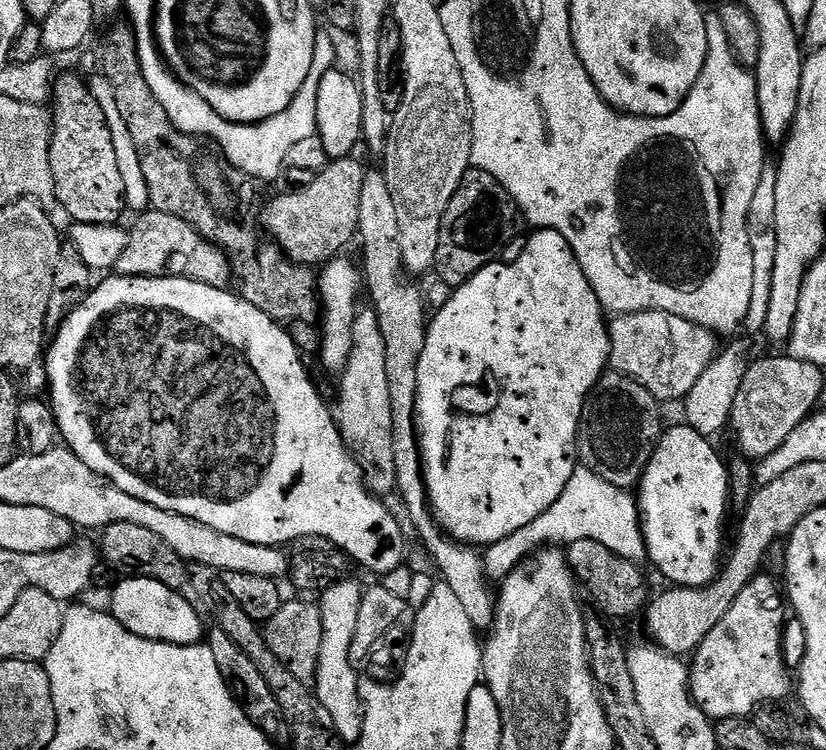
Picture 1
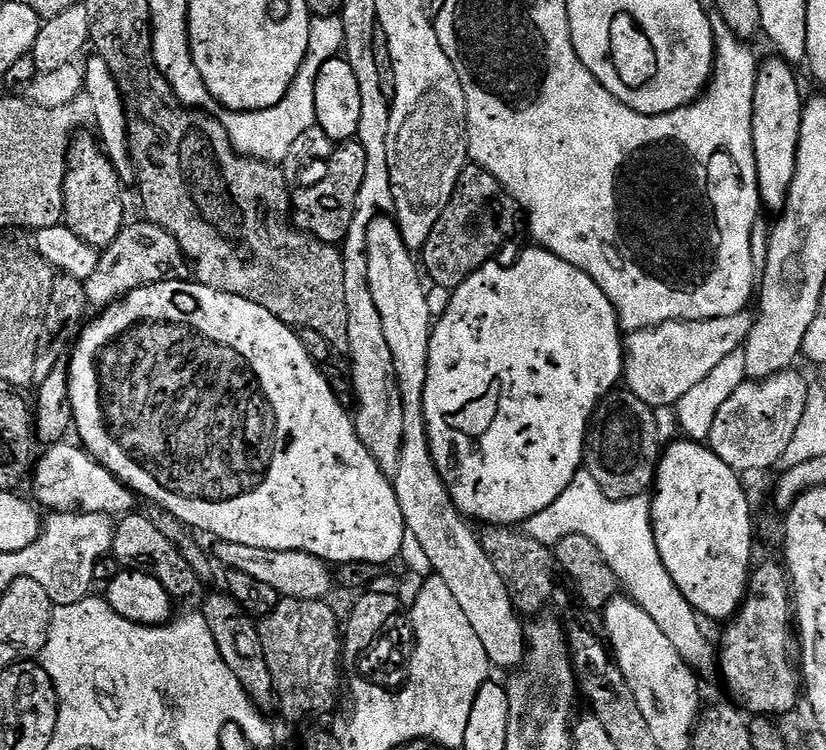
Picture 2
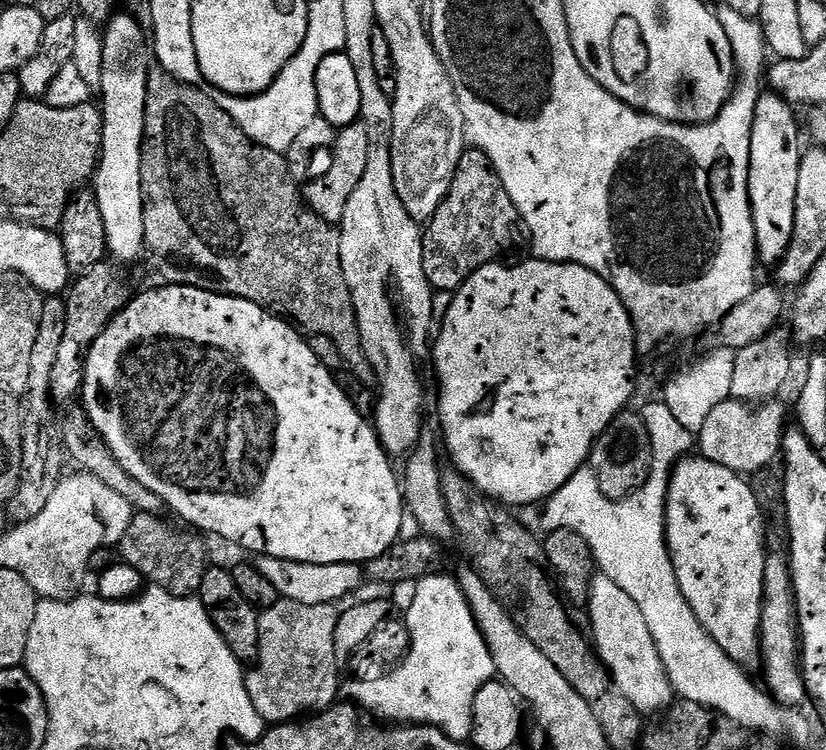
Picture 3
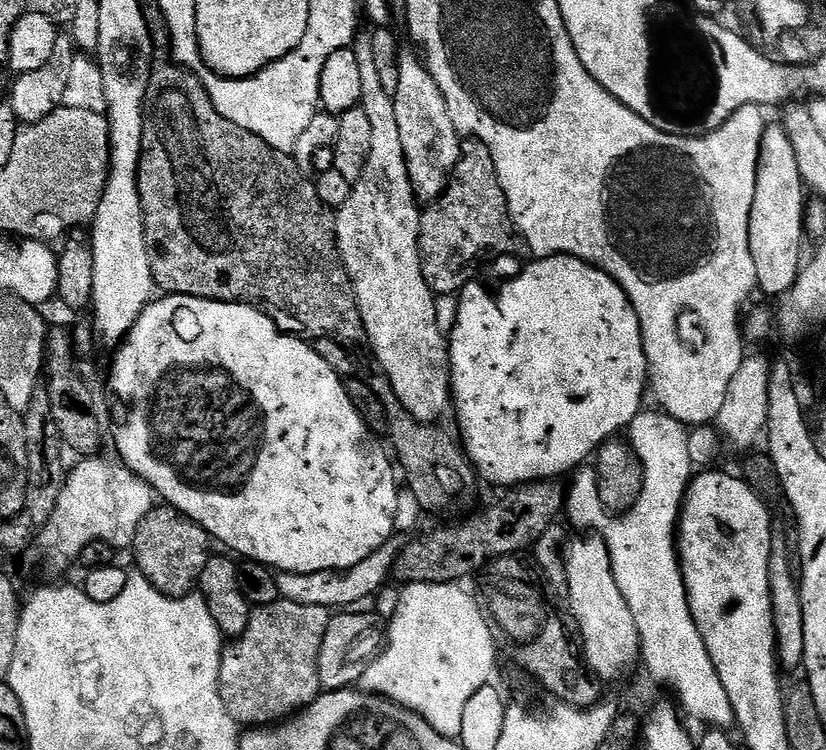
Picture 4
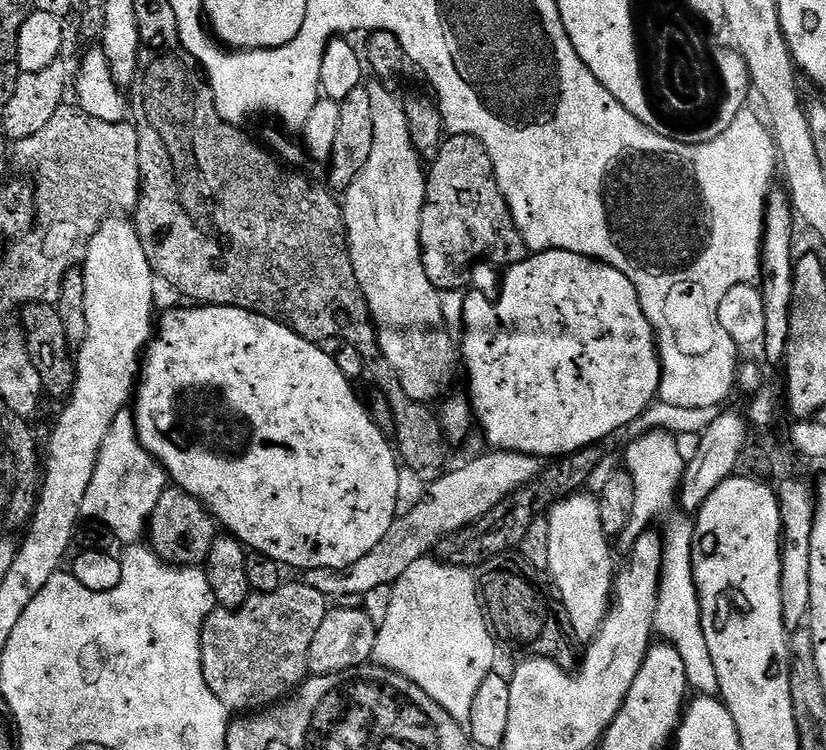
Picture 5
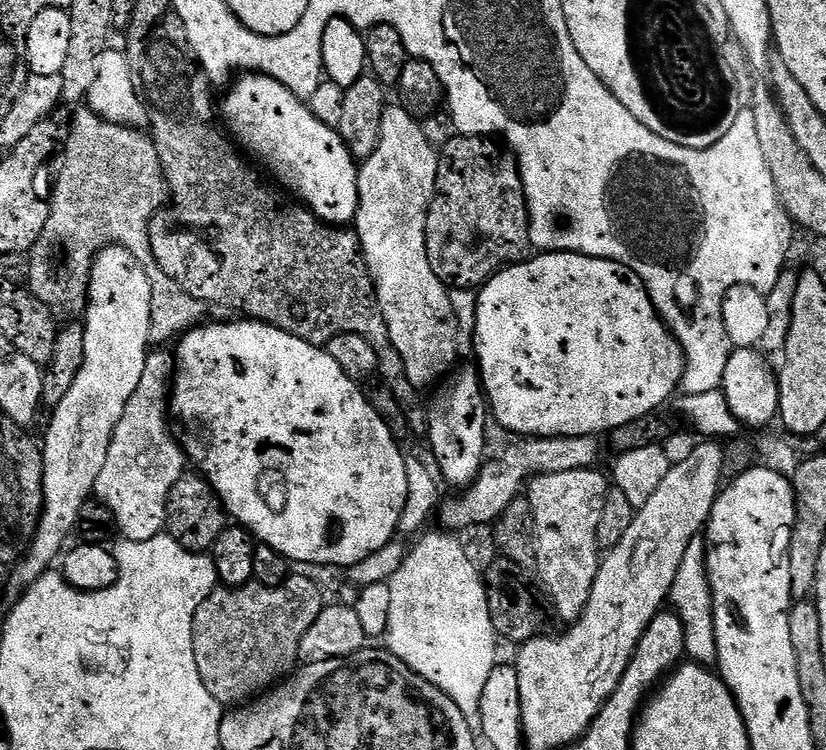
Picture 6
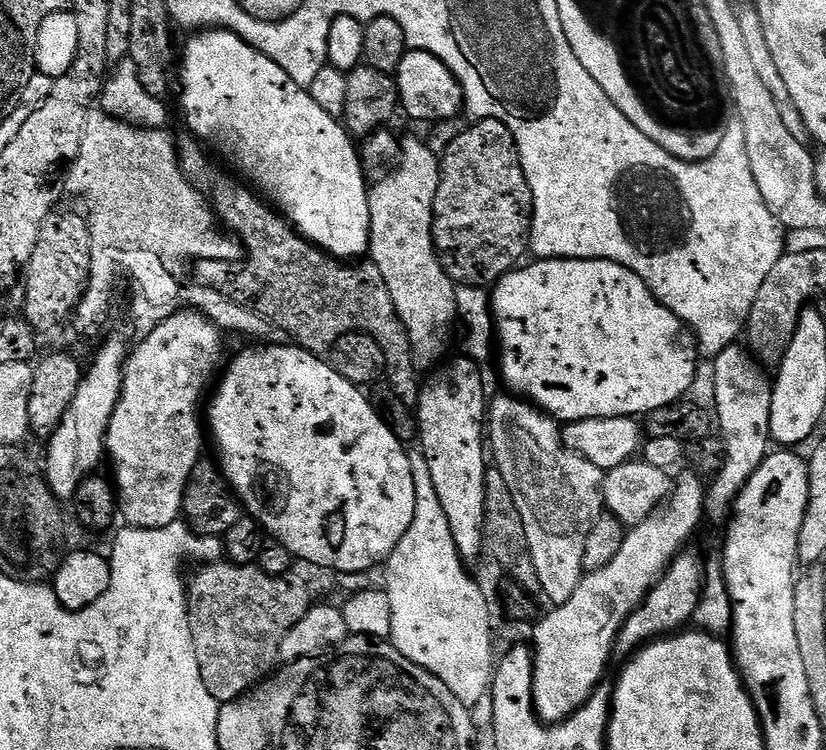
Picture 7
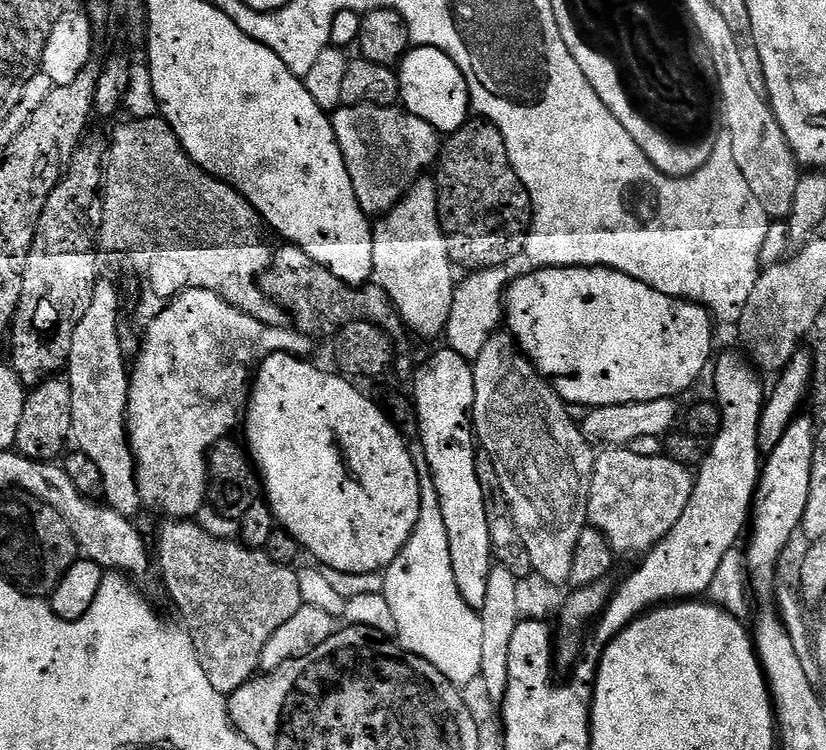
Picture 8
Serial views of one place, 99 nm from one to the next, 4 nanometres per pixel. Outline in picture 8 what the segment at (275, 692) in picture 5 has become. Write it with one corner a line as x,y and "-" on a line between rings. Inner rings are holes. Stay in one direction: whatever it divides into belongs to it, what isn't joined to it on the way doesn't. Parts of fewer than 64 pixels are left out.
169,519
164,523
168,524
160,528
156,550
154,546
155,559
156,556
160,559
164,588
184,619
183,627
192,639
198,662
202,662
202,670
206,670
206,678
210,678
214,690
227,698
261,671
262,650
266,650
266,642
270,642
274,630
280,629
304,607
298,571
274,563
268,553
259,548
247,548
235,539
223,540
220,536
211,536
192,520

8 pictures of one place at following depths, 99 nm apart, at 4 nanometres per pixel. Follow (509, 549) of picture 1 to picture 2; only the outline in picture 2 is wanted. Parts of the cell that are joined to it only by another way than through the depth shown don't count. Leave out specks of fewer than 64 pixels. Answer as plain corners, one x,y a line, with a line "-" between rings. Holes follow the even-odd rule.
581,470
570,482
570,486
566,486
566,490
562,490
562,494
558,498
554,498
554,502
550,502
550,506
546,506
546,510
542,510
537,516
531,516
529,520
524,521
522,530
530,538
549,546
555,546
560,539
572,534
585,535
586,538
590,538
619,580
619,587
634,603
642,606
642,610
646,610
646,614
650,614
650,618
654,618
654,622
658,622
658,630
662,630
662,634
666,634
666,638
670,638
670,646
674,646
674,650
684,659
688,667
693,670
708,668
711,664
713,667
714,644
712,648
711,642
704,637
704,632
700,629
701,617
696,609
690,606
690,602
686,602
682,590
678,590
674,578
670,578
670,574
658,554
658,546
652,529
652,505
647,495
635,496
629,500
612,500
601,492
598,482
594,482
594,478
589,472

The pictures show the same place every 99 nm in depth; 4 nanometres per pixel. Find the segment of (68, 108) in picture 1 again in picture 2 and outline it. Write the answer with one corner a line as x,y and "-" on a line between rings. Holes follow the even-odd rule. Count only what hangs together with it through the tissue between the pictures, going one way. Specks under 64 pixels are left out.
88,134
77,135
68,147
68,173
64,179
66,227
91,248
103,250
126,227
124,200
120,197
122,181
101,145
91,135
84,135

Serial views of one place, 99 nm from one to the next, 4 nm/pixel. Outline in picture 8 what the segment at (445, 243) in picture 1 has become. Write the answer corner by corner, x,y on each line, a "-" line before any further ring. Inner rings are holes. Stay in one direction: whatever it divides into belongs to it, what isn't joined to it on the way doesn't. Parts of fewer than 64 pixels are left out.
468,122
464,127
449,135
442,144
442,155
434,172
440,229
446,238
446,250
453,265
460,264
464,270
497,268
521,255
526,246
528,230
532,226
532,199
522,186
522,178
514,174
506,150
506,142
494,125
487,122

